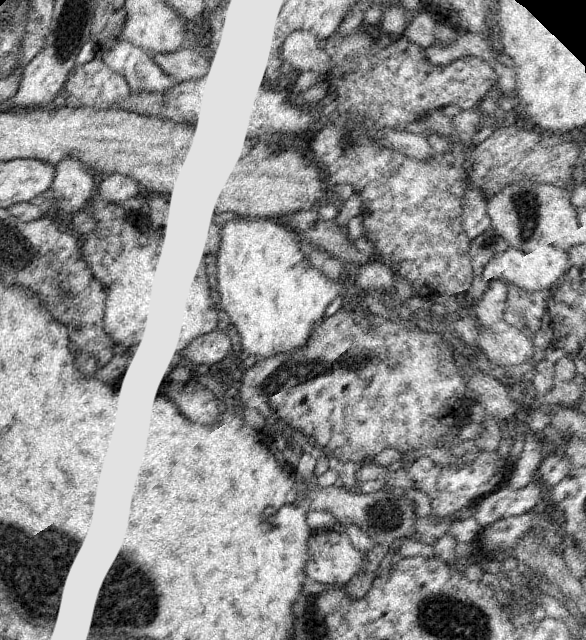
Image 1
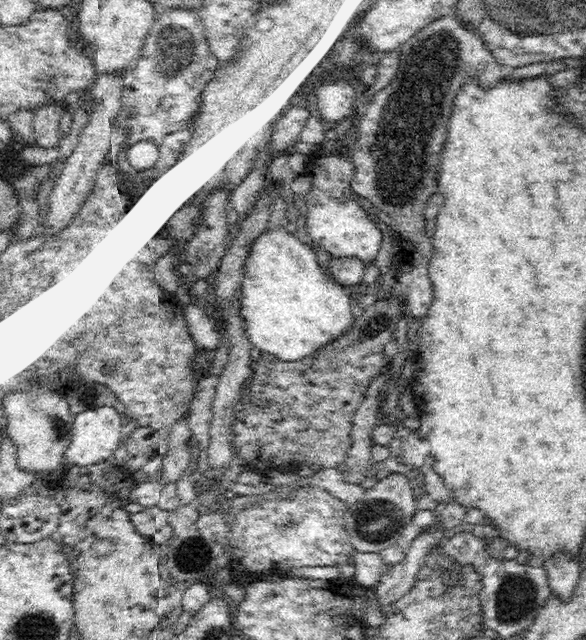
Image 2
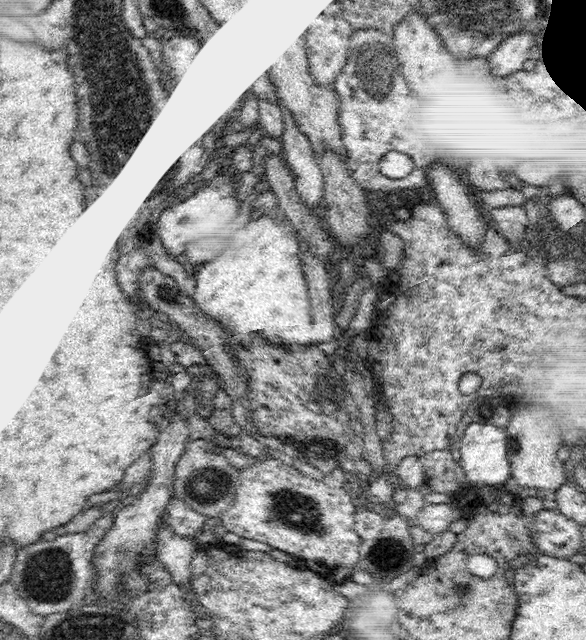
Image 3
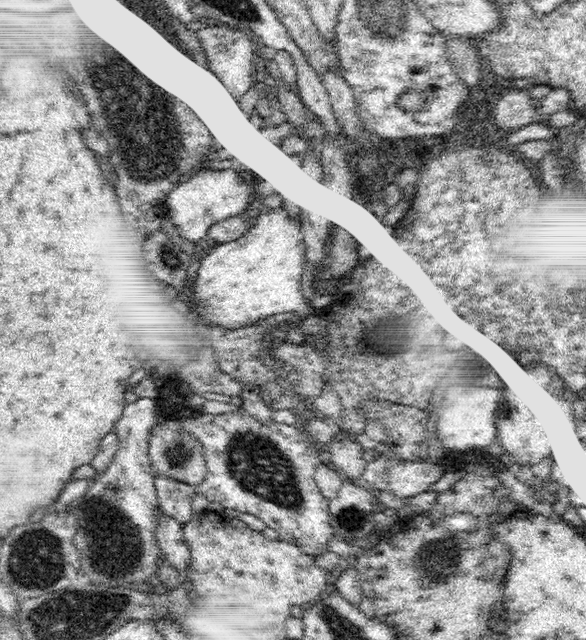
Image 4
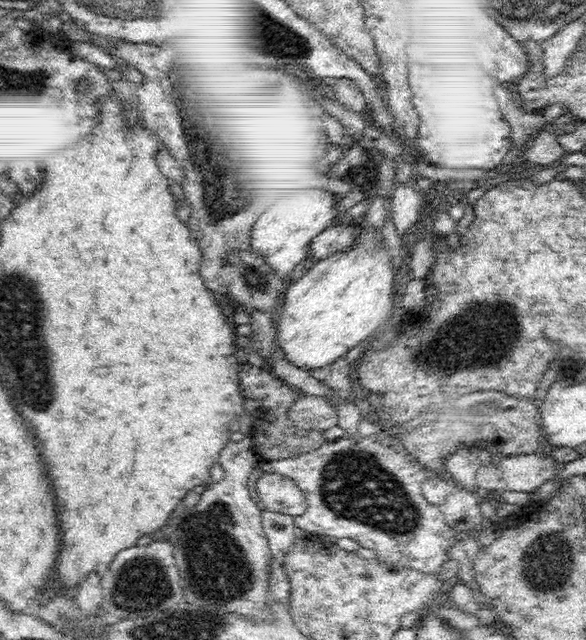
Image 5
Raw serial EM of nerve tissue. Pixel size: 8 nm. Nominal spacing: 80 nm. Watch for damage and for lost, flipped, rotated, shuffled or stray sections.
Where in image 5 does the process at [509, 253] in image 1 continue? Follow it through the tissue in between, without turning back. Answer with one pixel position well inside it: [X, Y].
[569, 416]

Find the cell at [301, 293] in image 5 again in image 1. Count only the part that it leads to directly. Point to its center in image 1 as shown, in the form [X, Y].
[274, 298]

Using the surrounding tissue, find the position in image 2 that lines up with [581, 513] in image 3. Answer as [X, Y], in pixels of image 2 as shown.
[0, 499]

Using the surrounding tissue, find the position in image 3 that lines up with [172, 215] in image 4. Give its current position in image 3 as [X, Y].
[159, 238]

